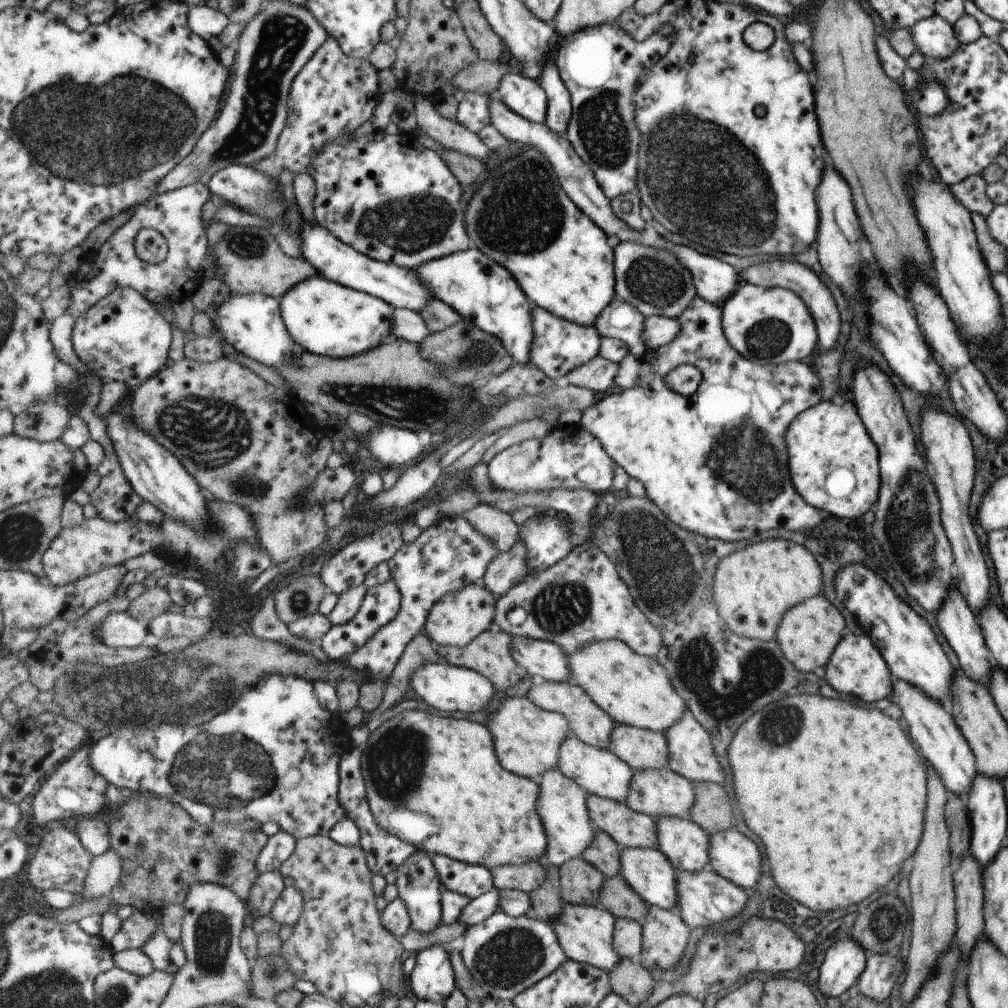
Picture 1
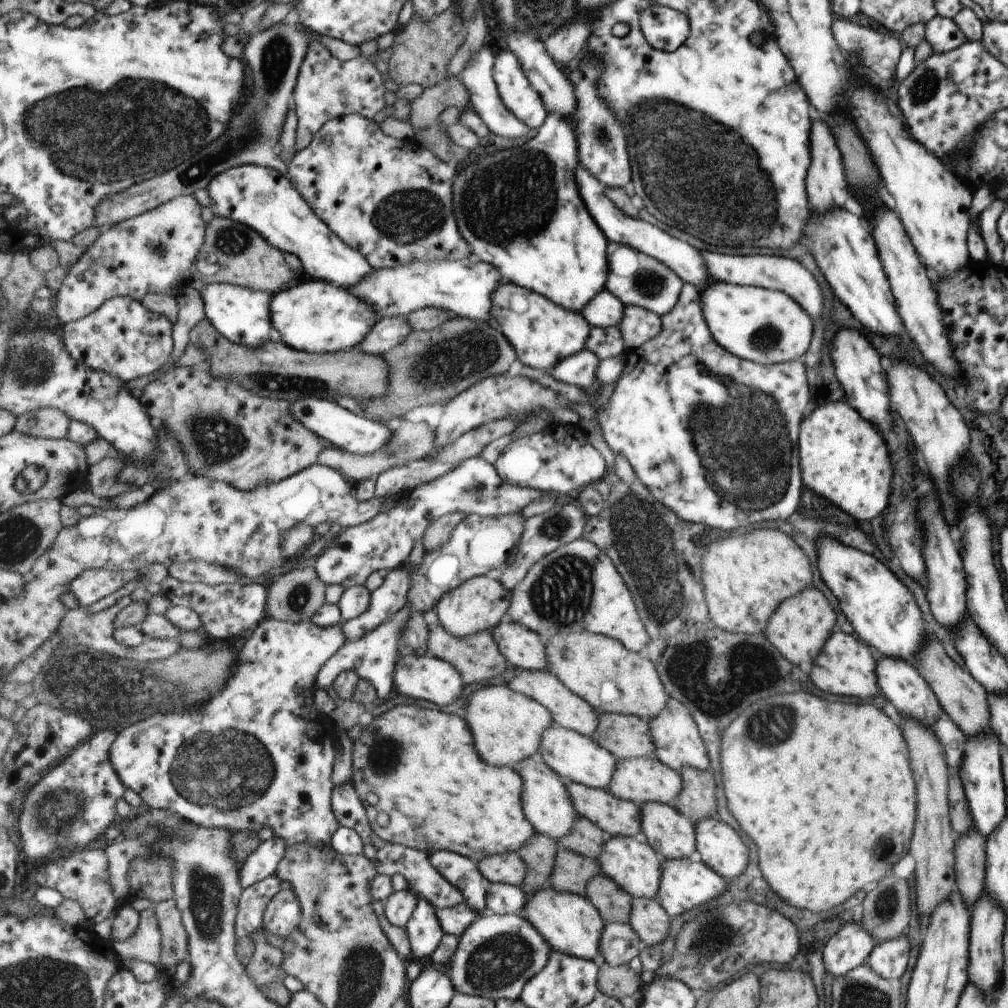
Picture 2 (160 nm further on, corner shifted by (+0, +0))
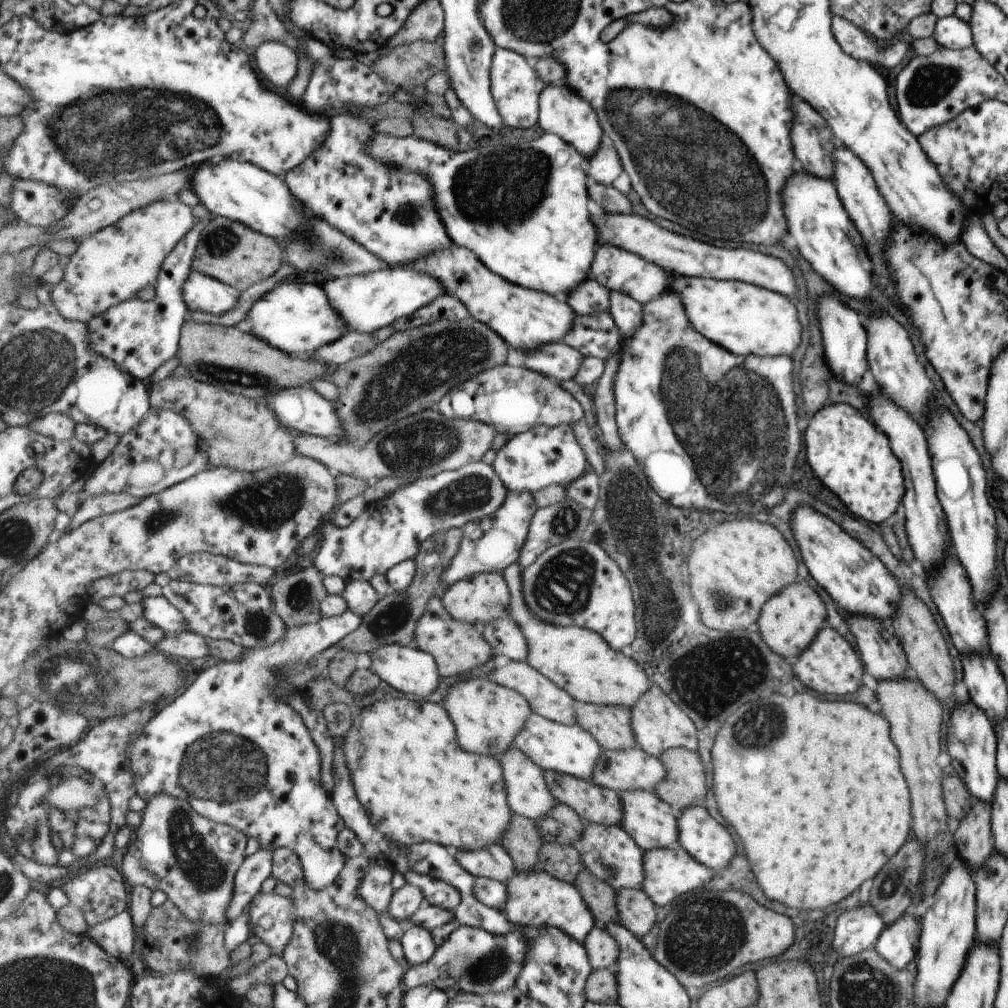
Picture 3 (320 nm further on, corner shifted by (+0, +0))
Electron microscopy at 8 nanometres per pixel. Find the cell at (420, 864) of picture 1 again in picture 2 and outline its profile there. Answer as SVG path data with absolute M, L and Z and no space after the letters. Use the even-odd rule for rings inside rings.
M418 895L416 911L405 928L411 946L410 958L429 960L440 947L445 932L437 918L436 910L434 904Z

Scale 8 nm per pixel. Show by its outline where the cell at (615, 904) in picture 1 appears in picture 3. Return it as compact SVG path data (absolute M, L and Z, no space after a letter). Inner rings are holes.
M587 868L579 874L574 884L583 894L584 902L592 911L598 924L619 922L619 911L616 903L617 890L612 885L595 876Z

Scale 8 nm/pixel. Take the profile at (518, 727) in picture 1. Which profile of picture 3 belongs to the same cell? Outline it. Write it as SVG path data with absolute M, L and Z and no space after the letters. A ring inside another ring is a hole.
M486 676L457 681L449 689L443 706L456 724L459 744L463 748L498 758L513 746L513 739L535 713L520 692L498 685Z

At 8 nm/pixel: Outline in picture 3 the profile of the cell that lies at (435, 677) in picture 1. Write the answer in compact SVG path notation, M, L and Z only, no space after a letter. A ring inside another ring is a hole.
M381 645L369 653L371 670L375 671L391 691L396 689L403 694L417 694L427 696L435 692L441 680L440 667L436 658L417 648L415 645Z

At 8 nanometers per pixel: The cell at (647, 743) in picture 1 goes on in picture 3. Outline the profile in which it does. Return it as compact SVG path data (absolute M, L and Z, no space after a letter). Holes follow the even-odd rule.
M575 702L577 723L587 729L603 749L626 749L637 745L628 706Z

